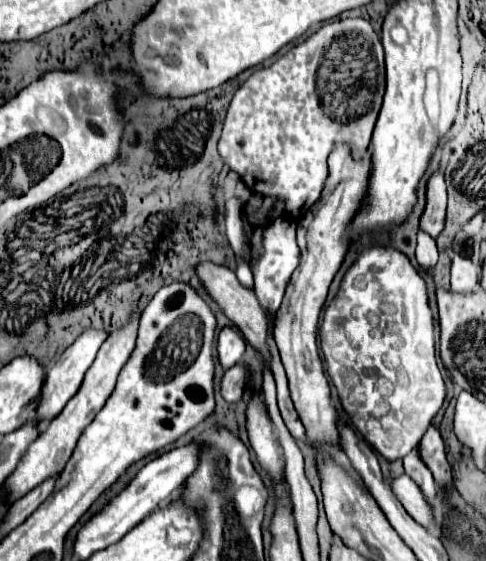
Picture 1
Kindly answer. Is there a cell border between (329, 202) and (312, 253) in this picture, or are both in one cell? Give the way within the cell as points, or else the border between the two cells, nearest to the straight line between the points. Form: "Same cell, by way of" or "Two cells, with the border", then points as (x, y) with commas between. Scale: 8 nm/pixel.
Same cell, by way of (311, 246)

